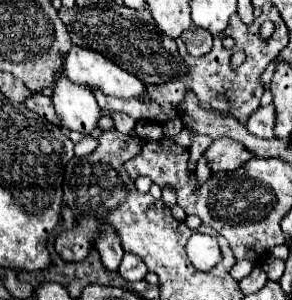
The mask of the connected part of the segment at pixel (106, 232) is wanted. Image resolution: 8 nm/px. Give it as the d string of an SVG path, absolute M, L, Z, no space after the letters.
M105 227L101 231L101 237L95 243L95 249L101 255L101 263L109 269L109 271L117 271L121 257L123 257L123 247L121 241L117 237L117 233L111 227Z

